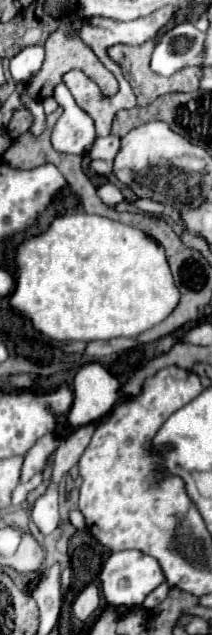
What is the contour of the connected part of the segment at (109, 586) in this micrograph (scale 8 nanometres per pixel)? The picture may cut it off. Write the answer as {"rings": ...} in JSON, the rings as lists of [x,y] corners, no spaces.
{"rings":[[[124,550],[124,552],[112,554],[106,560],[106,564],[100,572],[100,582],[102,582],[104,598],[112,606],[132,606],[134,608],[134,606],[140,606],[144,602],[144,598],[164,582],[164,574],[162,574],[162,568],[156,558],[152,558],[140,550]]]}

